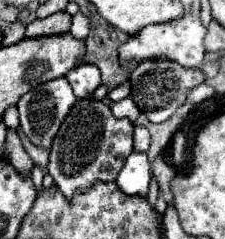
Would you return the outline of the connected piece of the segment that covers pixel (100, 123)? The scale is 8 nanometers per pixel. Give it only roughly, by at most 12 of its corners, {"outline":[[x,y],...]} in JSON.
{"outline":[[79,100],[61,122],[47,172],[69,198],[117,178],[133,124]]}

